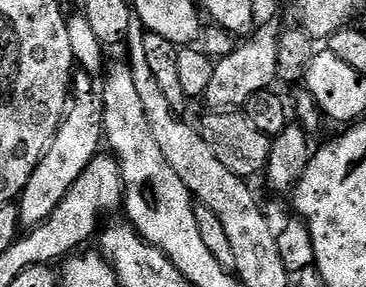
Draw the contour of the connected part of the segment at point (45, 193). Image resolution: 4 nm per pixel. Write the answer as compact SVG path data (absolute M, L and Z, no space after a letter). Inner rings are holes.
M84 71L74 72L73 83L69 90L69 100L65 106L65 115L61 126L53 136L53 142L41 156L41 162L35 167L31 179L27 179L25 190L19 198L21 223L26 230L43 224L49 216L63 203L67 191L87 171L87 167L96 159L103 149L105 131L105 105L101 101L102 90L95 82L94 74Z

